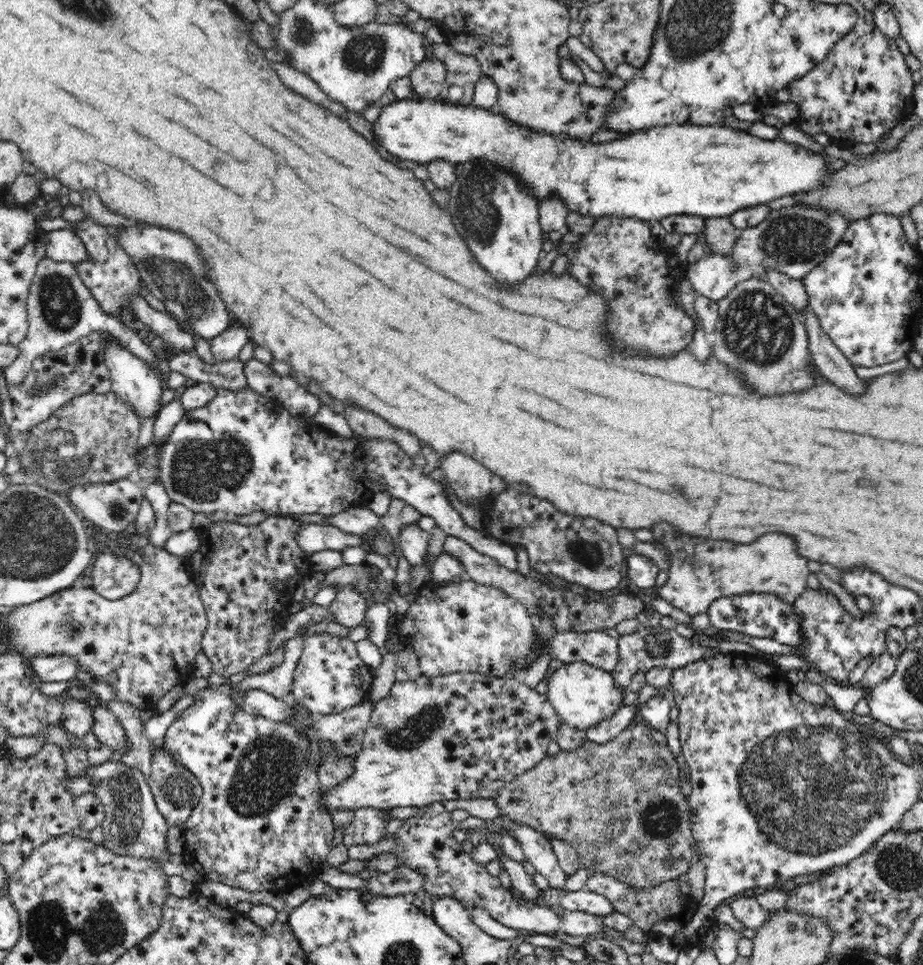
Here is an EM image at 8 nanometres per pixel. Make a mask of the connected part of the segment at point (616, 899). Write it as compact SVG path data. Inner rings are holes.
M594 872L590 874L583 890L592 891L606 897L612 903L612 911L628 916L632 920L632 924L643 932L654 932L657 936L668 937L674 941L677 941L674 936L680 933L686 925L689 925L690 918L698 906L697 901L693 901L681 891L677 879L663 882L660 886L638 889L602 872Z

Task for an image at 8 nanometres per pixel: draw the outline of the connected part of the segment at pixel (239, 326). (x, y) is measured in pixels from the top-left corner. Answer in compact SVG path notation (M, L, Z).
M235 318L227 330L208 341L212 354L220 361L236 358L246 343L253 342L250 330L248 325Z

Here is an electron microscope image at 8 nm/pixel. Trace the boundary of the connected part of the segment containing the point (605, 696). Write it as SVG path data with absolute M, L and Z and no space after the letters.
M574 662L558 668L548 680L546 695L563 722L578 730L587 731L604 719L609 719L624 706L624 688L616 684L611 673L584 662Z

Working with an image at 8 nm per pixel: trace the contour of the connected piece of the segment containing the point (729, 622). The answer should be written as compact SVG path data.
M743 593L718 598L707 611L712 627L717 630L734 630L754 638L772 638L780 644L790 644L798 650L805 646L801 618L794 604L790 605L770 593Z

